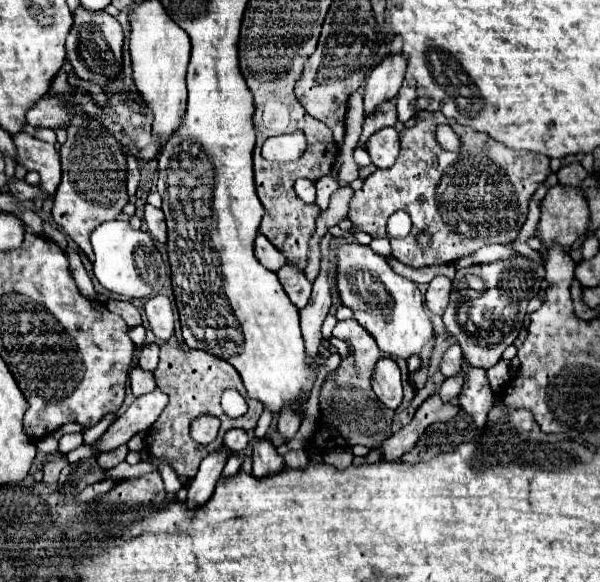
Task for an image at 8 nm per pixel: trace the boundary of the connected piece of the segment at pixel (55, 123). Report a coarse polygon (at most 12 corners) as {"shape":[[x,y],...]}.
{"shape":[[40,98],[28,112],[30,126],[64,128],[70,110]]}

